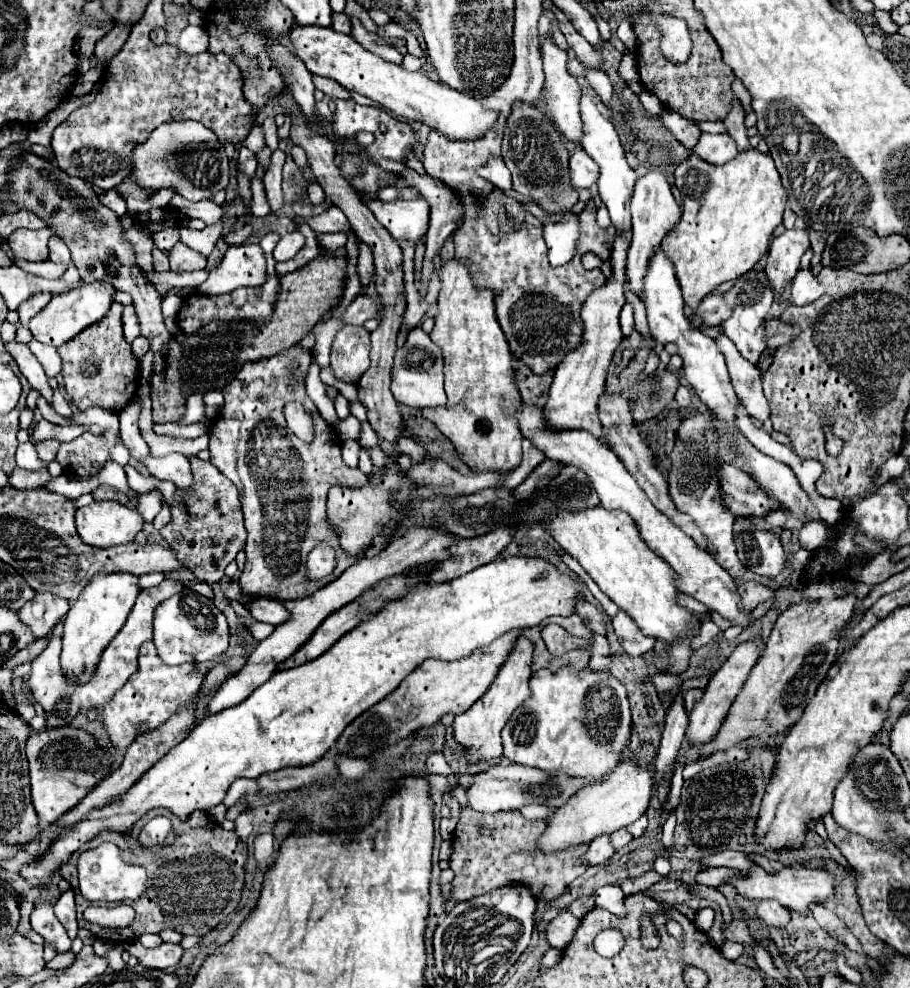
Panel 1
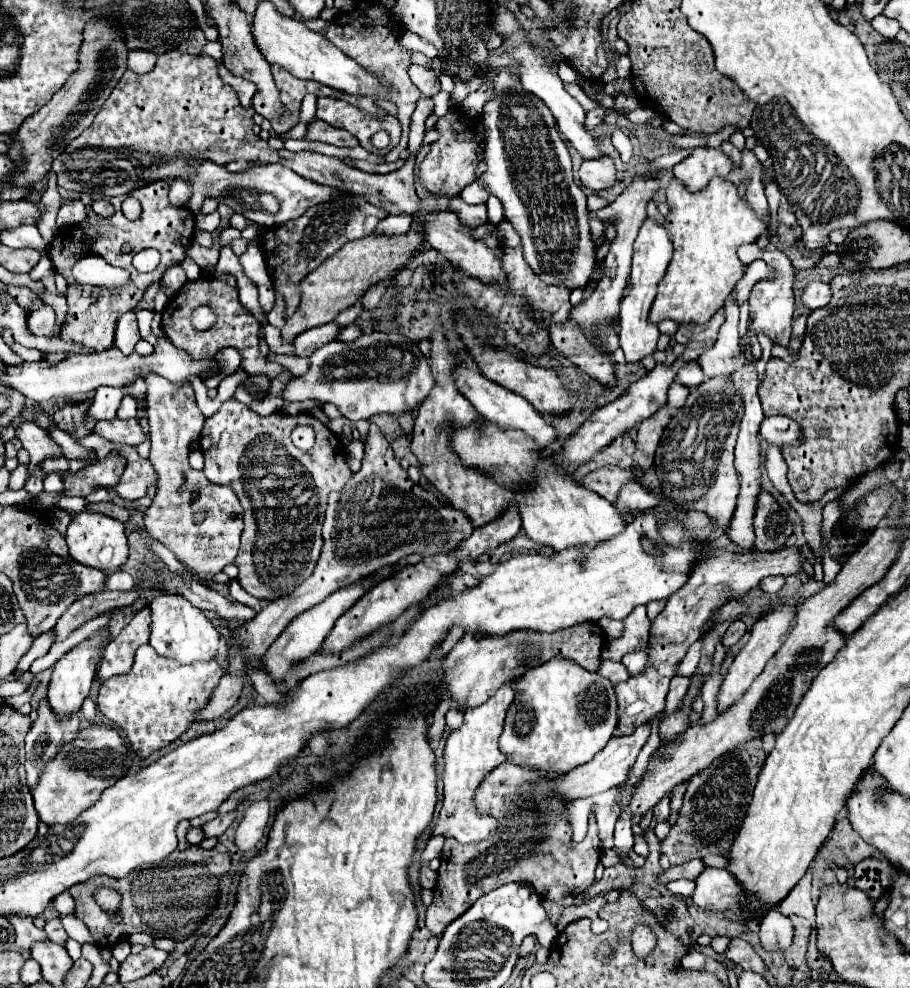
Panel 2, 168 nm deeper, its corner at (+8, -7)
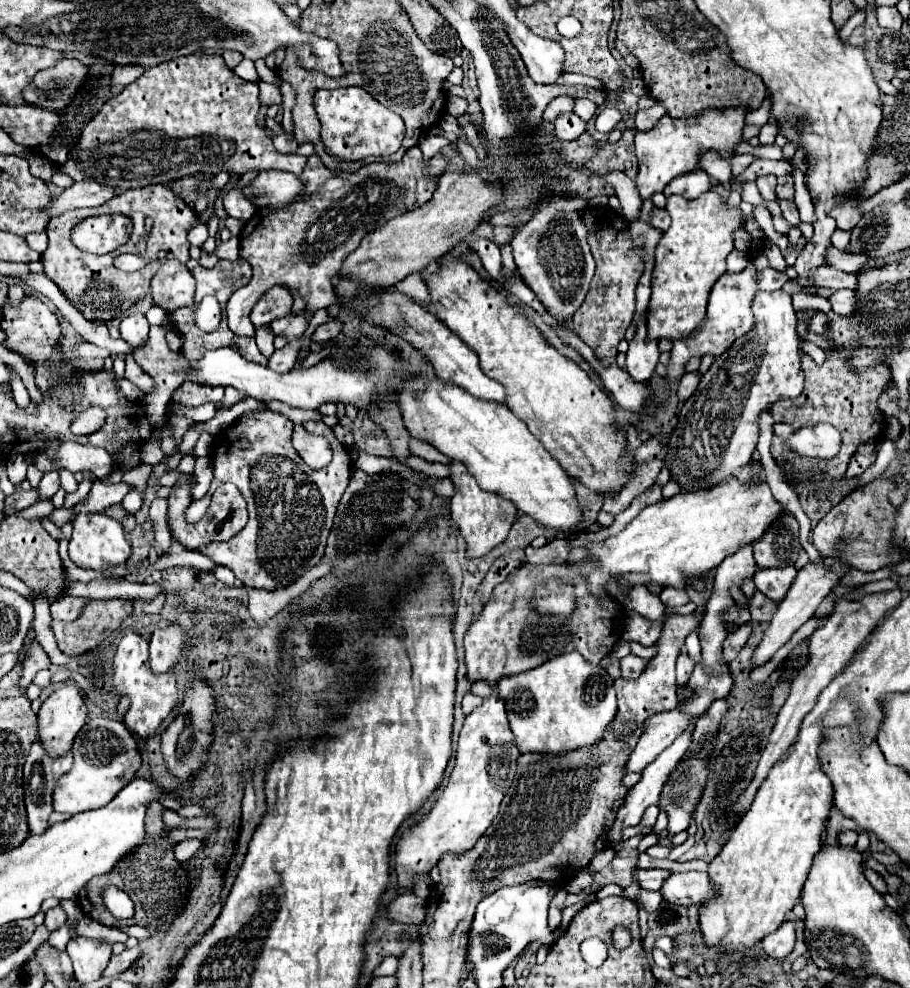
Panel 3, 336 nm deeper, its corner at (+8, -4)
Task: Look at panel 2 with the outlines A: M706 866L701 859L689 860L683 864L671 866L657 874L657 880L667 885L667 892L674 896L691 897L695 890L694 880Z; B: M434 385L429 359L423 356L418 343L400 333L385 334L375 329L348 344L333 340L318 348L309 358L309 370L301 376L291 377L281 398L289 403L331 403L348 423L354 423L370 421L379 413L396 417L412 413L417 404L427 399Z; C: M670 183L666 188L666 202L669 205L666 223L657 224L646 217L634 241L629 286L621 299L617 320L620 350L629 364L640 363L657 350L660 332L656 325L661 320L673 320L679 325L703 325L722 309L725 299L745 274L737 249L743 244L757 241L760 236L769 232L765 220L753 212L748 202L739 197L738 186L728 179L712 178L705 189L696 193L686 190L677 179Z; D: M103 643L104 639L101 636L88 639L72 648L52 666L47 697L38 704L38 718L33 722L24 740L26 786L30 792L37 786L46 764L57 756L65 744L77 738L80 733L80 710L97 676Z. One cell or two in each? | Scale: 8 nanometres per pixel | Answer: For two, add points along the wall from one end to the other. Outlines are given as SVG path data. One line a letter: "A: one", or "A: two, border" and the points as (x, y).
A: two, border (693, 881), (682, 878), (666, 884)
B: one
C: two, border (666, 223), (672, 254), (648, 312), (648, 318), (655, 325)
D: two, border (46, 699), (48, 706), (58, 717), (64, 718), (72, 714), (78, 715)

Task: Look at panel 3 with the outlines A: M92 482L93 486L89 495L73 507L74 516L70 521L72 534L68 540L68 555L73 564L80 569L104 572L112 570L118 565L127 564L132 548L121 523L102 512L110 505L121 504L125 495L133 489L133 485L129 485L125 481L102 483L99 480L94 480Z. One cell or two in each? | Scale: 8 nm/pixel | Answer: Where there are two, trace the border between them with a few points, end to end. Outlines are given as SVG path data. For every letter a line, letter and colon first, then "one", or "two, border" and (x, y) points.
A: two, border (101, 512), (79, 512), (74, 515)

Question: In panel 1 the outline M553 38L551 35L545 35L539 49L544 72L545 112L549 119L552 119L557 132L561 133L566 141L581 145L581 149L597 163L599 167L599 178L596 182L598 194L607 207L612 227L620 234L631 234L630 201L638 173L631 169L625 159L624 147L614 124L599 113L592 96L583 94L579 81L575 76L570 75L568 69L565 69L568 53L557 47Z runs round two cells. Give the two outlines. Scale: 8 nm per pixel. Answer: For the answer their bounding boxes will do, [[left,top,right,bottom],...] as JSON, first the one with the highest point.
[[540,35,582,145],[580,94,638,234]]

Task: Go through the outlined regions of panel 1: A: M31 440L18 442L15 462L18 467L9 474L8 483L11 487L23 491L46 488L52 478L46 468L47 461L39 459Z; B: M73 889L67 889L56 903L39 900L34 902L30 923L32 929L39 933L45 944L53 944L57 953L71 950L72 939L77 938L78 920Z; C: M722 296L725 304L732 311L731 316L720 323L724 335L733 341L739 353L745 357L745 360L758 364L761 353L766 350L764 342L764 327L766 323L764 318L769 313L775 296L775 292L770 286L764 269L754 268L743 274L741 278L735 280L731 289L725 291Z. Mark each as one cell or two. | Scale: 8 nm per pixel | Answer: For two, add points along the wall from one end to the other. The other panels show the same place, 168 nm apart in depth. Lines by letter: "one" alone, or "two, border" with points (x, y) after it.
A: two, border (18, 467), (27, 470), (45, 467)
B: two, border (54, 903), (54, 915), (71, 940)
C: one

